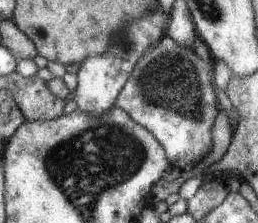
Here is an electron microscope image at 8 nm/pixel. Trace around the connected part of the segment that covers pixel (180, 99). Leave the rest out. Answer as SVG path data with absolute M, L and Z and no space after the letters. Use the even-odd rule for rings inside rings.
M165 35L141 56L116 99L115 105L150 130L168 150L173 165L182 171L191 170L213 147L211 127L219 115L213 89L213 67L213 61L203 61L192 49L177 45L173 38Z

